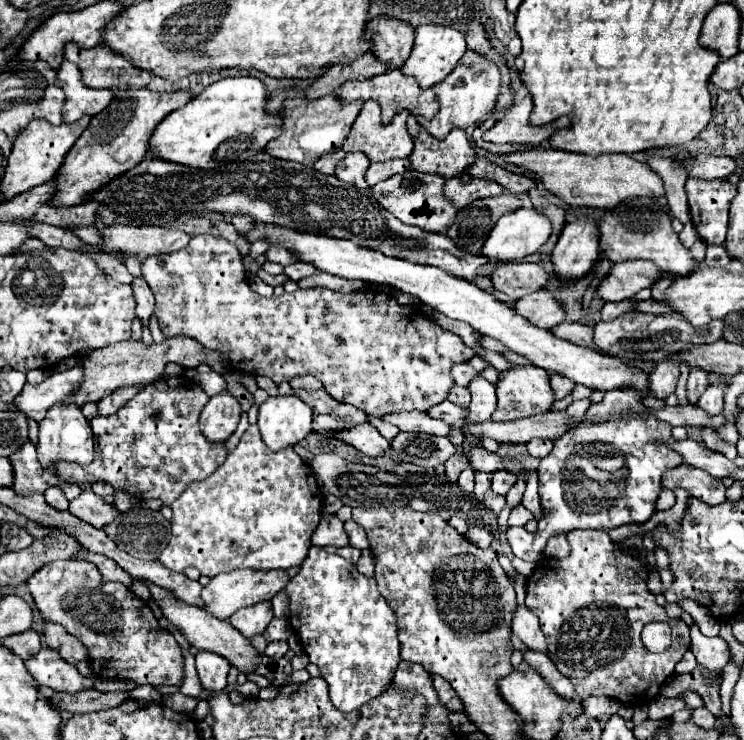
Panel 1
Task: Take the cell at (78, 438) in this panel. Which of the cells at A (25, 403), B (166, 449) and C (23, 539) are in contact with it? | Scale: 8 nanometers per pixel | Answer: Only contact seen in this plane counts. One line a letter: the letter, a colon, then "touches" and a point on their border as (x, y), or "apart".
A: touches (50, 408)
B: touches (94, 451)
C: apart

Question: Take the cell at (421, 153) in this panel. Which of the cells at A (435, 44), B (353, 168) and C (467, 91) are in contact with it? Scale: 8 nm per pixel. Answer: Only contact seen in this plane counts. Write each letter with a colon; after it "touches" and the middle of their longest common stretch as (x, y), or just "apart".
A: apart
B: apart
C: touches (444, 136)

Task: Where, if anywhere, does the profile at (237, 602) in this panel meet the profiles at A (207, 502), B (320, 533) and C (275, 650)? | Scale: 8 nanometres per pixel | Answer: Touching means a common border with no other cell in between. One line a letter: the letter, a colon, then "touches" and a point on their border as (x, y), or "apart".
A: touches (250, 569)
B: apart
C: apart

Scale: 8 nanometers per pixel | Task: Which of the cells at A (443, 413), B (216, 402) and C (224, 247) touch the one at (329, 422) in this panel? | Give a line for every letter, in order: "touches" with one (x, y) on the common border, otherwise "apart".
A: apart
B: apart
C: touches (344, 402)

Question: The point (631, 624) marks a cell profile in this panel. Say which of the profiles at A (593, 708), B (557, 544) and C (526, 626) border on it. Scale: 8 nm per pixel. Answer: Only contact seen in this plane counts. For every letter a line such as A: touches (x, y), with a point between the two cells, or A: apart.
A: touches (603, 696)
B: touches (564, 556)
C: touches (539, 625)

